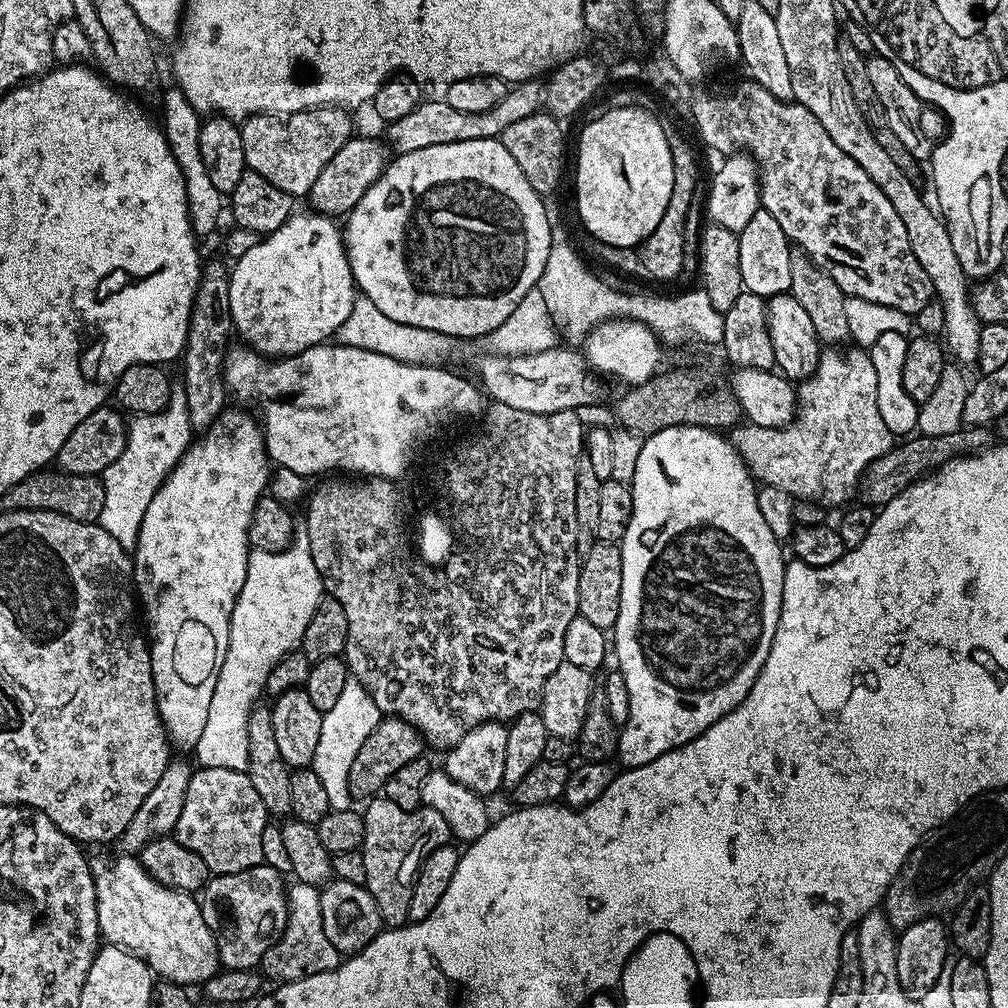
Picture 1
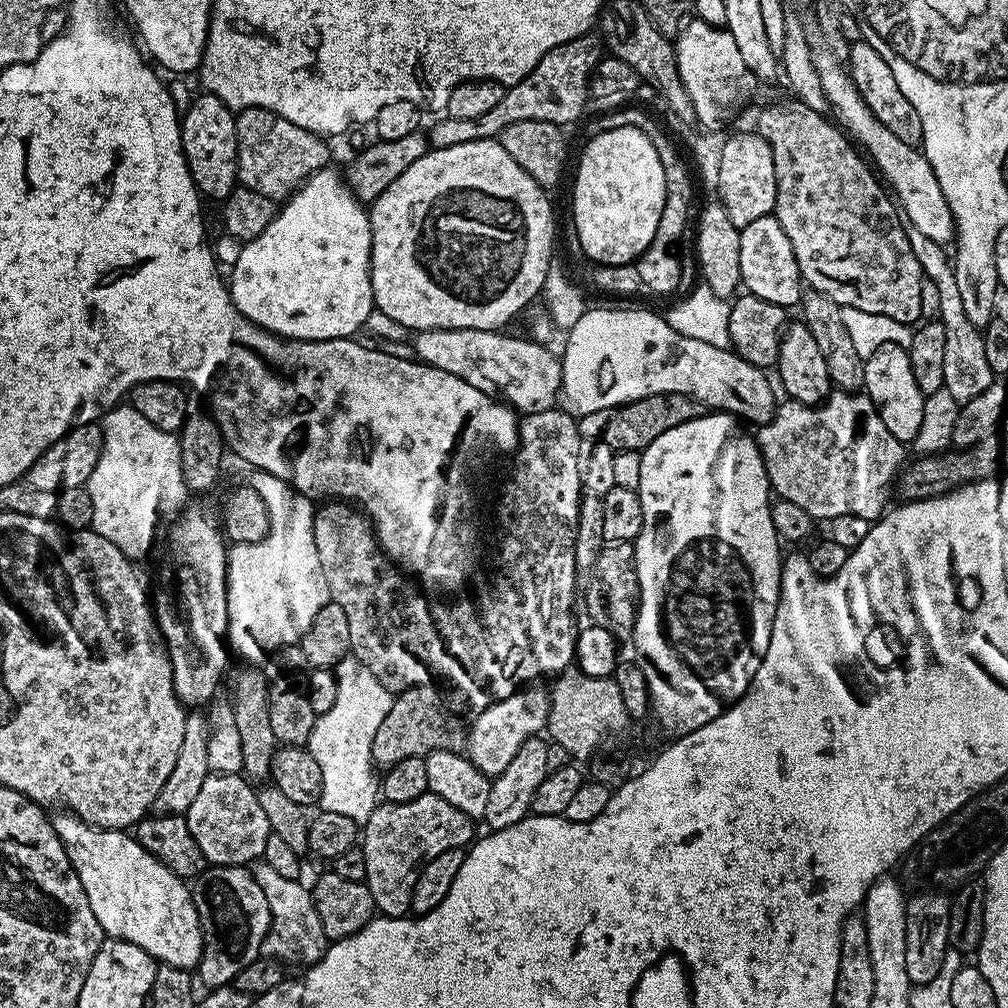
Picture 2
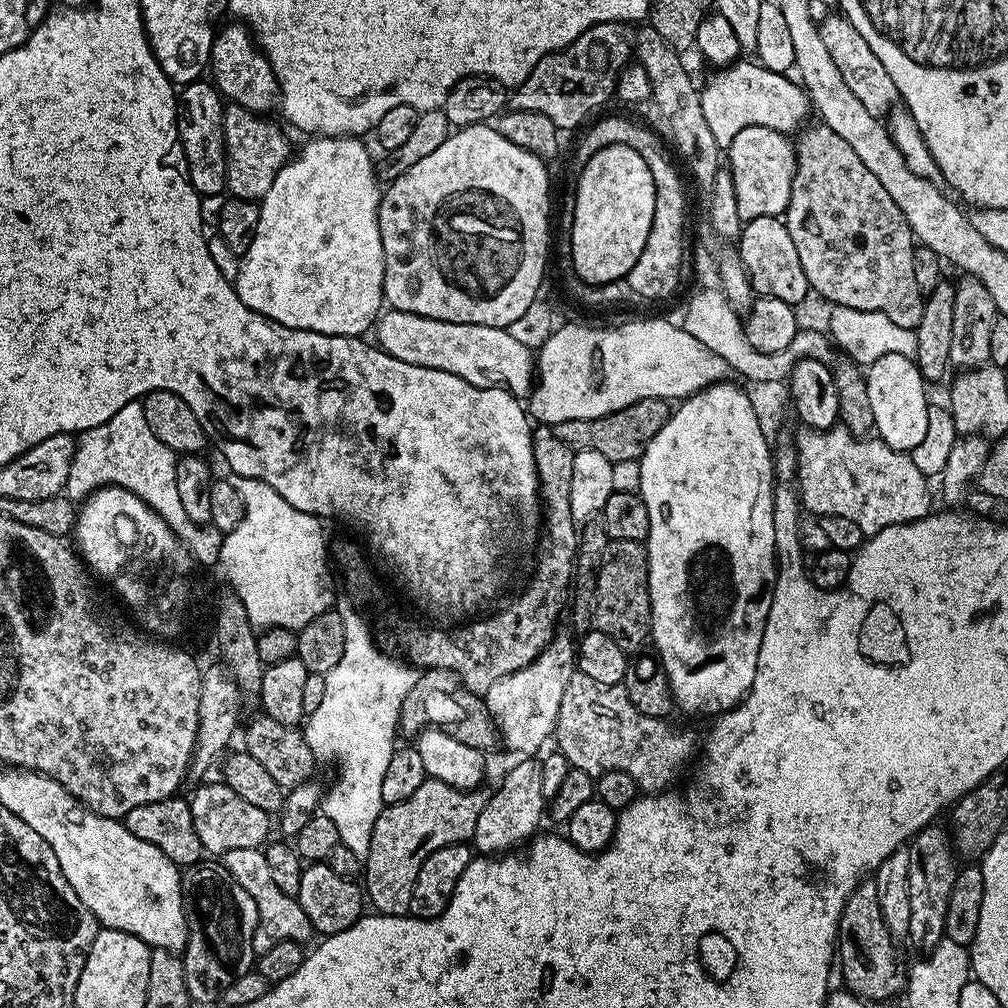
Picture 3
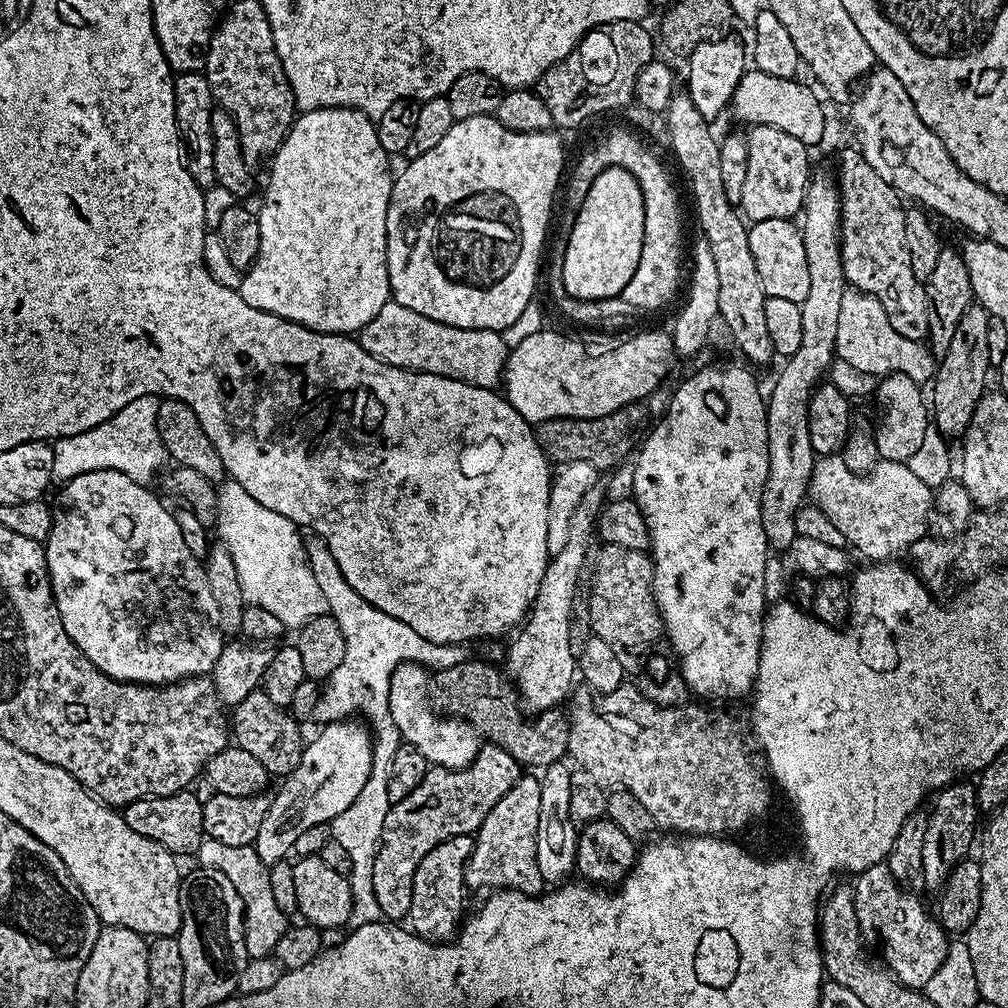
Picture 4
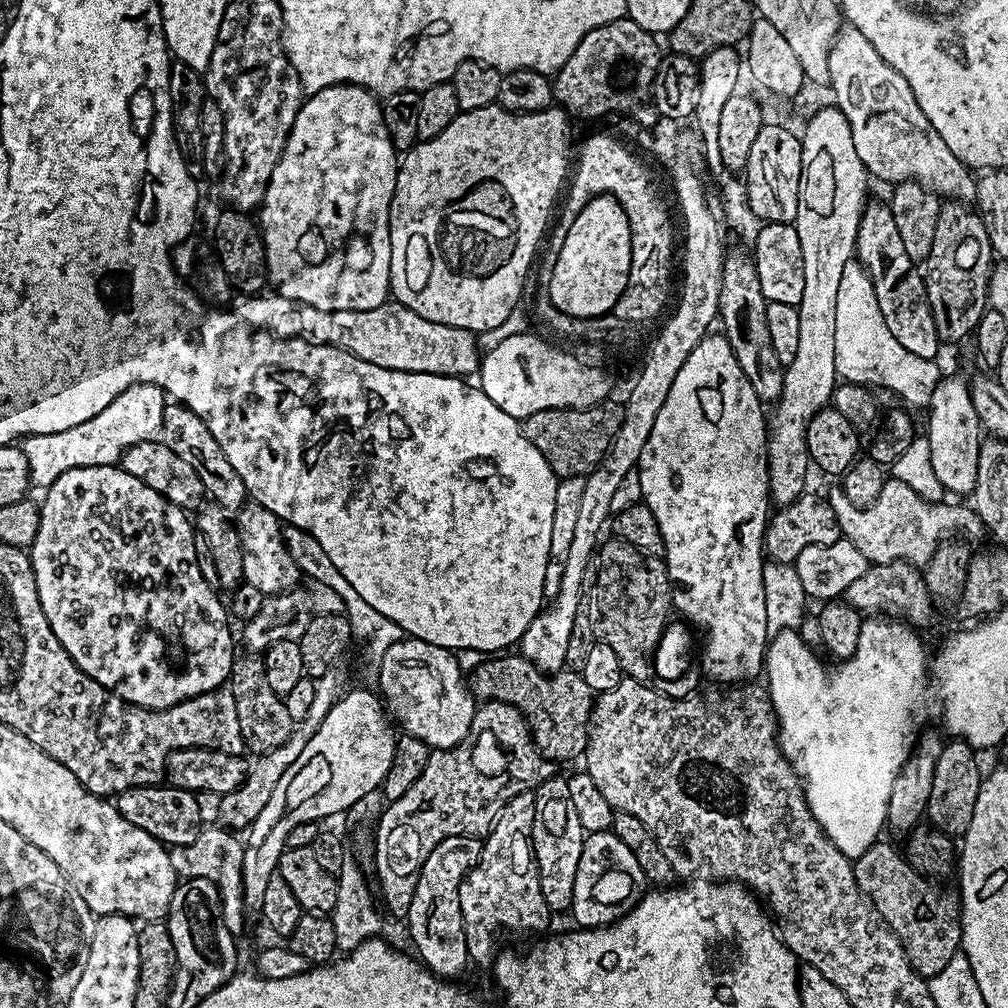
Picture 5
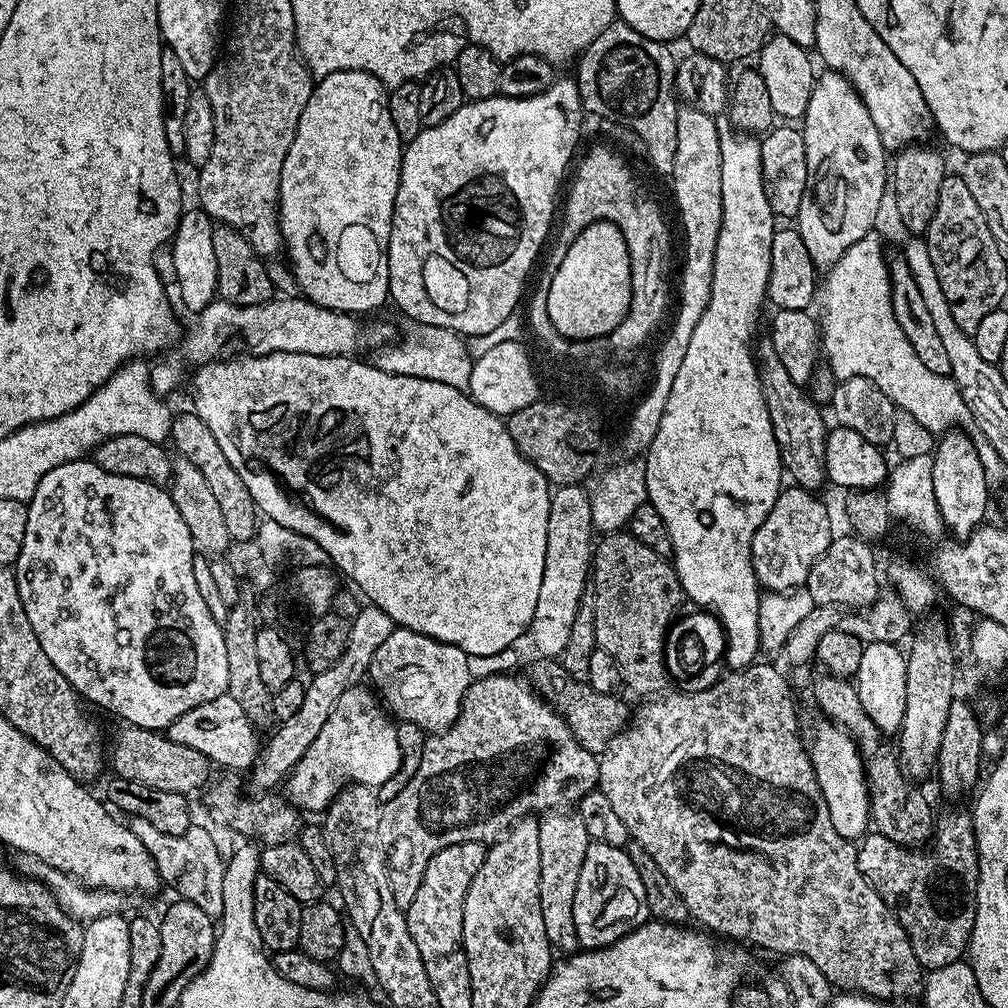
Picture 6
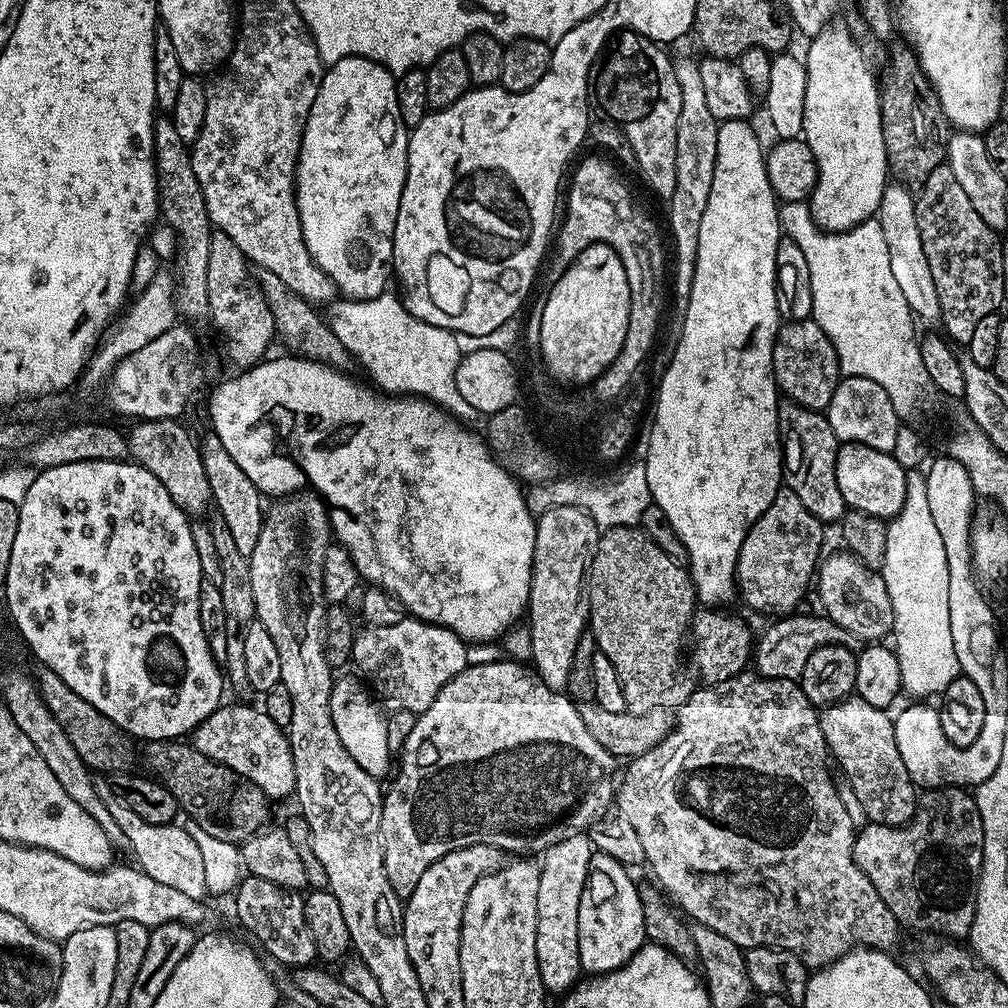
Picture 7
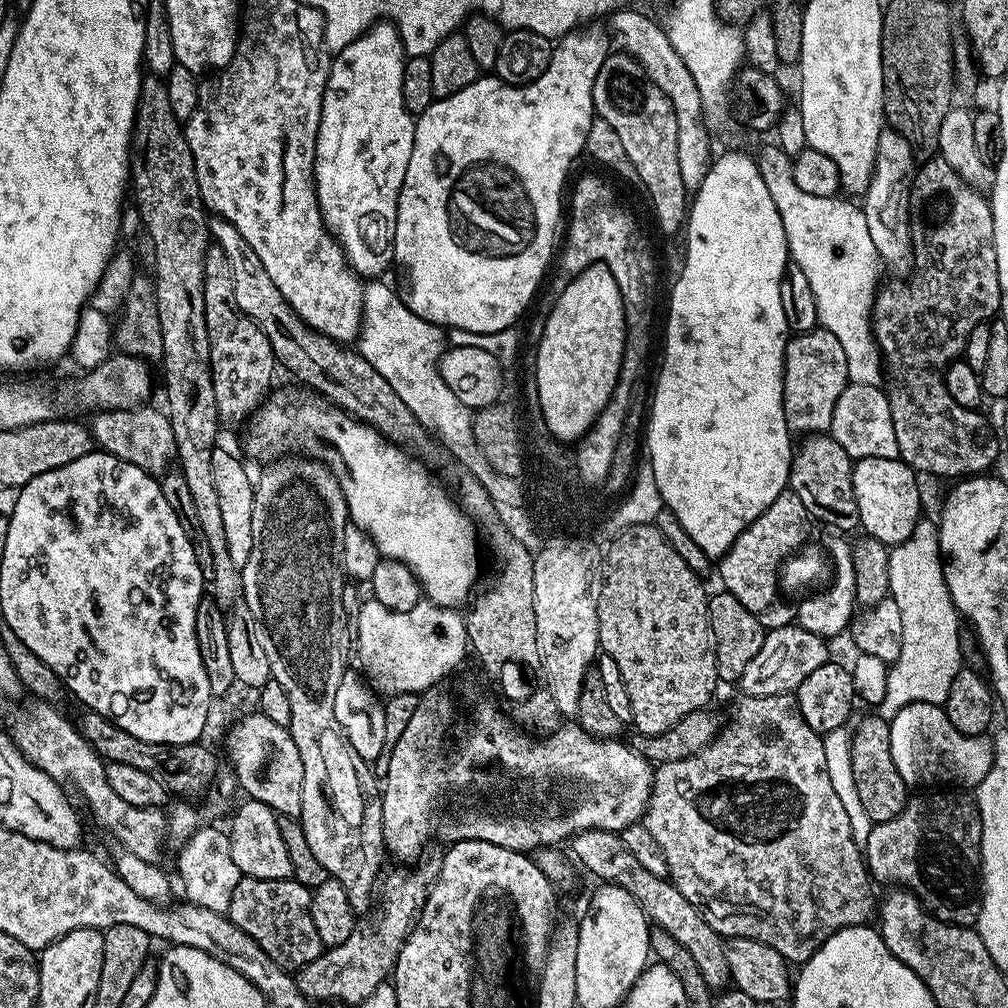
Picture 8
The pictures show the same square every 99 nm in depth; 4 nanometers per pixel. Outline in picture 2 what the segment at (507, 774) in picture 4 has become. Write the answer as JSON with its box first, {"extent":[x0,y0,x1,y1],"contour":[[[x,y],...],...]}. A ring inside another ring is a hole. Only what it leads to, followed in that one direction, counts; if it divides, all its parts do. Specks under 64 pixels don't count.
{"extent":[362,792,474,918],"contour":[[[433,792],[414,798],[414,802],[405,804],[377,803],[376,809],[362,826],[362,851],[366,858],[366,883],[372,891],[376,903],[376,911],[382,916],[404,918],[409,915],[412,906],[412,887],[418,878],[420,869],[428,860],[434,859],[438,853],[447,848],[467,849],[473,843],[472,828],[474,822],[462,810],[450,806],[446,798],[438,798]]]}

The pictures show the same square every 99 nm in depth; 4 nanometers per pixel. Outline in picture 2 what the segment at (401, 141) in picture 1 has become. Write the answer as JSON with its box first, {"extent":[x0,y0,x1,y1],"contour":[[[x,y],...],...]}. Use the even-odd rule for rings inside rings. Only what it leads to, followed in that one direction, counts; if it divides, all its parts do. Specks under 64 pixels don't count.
{"extent":[427,34,602,148],"contour":[[[585,34],[562,46],[554,46],[554,50],[547,52],[538,62],[538,66],[534,66],[534,70],[526,74],[526,78],[522,78],[522,82],[507,85],[502,102],[498,102],[498,106],[492,107],[487,114],[482,114],[478,118],[454,118],[445,115],[444,120],[438,121],[432,129],[427,129],[429,145],[432,148],[449,148],[450,146],[462,146],[462,142],[496,140],[500,132],[506,130],[506,126],[514,126],[514,122],[537,120],[569,126],[568,124],[574,123],[583,114],[584,107],[590,104],[588,81],[591,80],[592,72],[596,69],[596,64],[600,59],[602,59],[602,40],[596,34]]]}

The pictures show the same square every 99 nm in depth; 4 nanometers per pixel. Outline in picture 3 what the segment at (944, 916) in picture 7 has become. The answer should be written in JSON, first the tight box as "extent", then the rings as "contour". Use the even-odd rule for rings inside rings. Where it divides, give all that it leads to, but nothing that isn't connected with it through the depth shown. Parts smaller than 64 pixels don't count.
{"extent":[838,879,906,1002],"contour":[[[875,879],[861,880],[850,894],[840,919],[838,976],[844,979],[843,987],[865,1002],[888,1000],[899,988],[901,991],[905,987],[906,976],[902,968],[900,972],[900,964],[896,961],[896,944],[878,906]]]}

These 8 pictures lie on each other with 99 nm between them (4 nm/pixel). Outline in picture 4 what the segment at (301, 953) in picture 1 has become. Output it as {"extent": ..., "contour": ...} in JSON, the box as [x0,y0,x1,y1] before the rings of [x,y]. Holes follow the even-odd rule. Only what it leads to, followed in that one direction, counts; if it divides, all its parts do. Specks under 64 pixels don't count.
{"extent":[198,839,290,958],"contour":[[[205,839],[200,844],[198,853],[199,867],[205,870],[220,872],[238,890],[238,898],[244,903],[244,937],[246,938],[246,950],[251,958],[272,956],[278,946],[278,938],[286,934],[290,927],[289,913],[278,910],[278,902],[274,902],[274,890],[270,890],[269,865],[258,858],[255,847],[225,846],[223,842]]]}

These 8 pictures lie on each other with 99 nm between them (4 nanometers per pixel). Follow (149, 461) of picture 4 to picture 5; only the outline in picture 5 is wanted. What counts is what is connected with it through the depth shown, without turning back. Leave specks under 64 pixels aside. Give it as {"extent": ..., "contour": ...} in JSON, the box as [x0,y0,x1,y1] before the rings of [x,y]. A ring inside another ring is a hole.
{"extent":[23,384,166,490],"contour":[[[135,384],[122,390],[122,394],[118,394],[118,398],[114,398],[114,402],[110,402],[102,414],[94,414],[90,422],[70,426],[70,430],[58,430],[58,434],[23,437],[29,481],[35,487],[37,484],[40,490],[46,490],[62,474],[66,474],[66,470],[116,464],[130,446],[159,437],[165,403],[166,394],[158,386]]]}

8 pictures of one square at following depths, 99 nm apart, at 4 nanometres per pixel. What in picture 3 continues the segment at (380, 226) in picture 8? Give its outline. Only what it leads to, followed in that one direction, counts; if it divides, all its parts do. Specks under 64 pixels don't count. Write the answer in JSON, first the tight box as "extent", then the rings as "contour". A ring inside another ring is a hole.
{"extent":[234,136,385,338],"contour":[[[317,136],[309,139],[309,144],[304,149],[297,151],[282,166],[282,170],[276,172],[274,182],[270,190],[259,201],[260,217],[258,218],[258,230],[254,242],[250,242],[250,250],[239,261],[240,269],[234,275],[234,287],[238,298],[246,302],[250,310],[262,314],[268,320],[278,322],[287,328],[298,330],[310,330],[327,336],[354,336],[357,338],[365,335],[364,331],[375,325],[382,309],[385,307],[384,299],[384,251],[382,250],[382,238],[380,237],[380,198],[382,184],[378,179],[378,168],[372,165],[372,156],[363,143],[363,139],[355,136]]]}

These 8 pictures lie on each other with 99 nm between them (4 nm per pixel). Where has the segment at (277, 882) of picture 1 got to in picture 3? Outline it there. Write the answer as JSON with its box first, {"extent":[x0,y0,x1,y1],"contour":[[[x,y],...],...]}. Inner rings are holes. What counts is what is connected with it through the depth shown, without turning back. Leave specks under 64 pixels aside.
{"extent":[180,862,258,1005],"contour":[[[209,862],[193,866],[181,875],[180,889],[188,923],[188,941],[183,950],[186,990],[193,1005],[212,1004],[224,995],[234,978],[253,971],[257,957],[252,943],[258,926],[258,906],[222,866]]]}

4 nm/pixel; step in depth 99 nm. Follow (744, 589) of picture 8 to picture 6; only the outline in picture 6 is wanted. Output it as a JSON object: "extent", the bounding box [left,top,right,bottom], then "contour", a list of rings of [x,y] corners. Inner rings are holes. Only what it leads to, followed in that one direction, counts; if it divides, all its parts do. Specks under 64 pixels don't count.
{"extent":[752,486,832,593],"contour":[[[788,486],[781,491],[770,514],[758,526],[752,539],[752,565],[761,589],[769,592],[795,593],[808,583],[808,575],[832,545],[832,516],[815,491]]]}

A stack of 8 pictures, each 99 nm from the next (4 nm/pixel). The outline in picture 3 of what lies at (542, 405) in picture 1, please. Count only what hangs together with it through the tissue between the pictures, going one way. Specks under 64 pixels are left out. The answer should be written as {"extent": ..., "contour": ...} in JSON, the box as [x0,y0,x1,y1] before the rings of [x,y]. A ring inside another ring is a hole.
{"extent":[375,308,534,398],"contour":[[[397,308],[381,311],[375,325],[375,343],[386,354],[414,366],[446,370],[470,386],[507,388],[513,396],[524,398],[534,387],[534,352],[511,337],[507,328],[442,322]]]}

